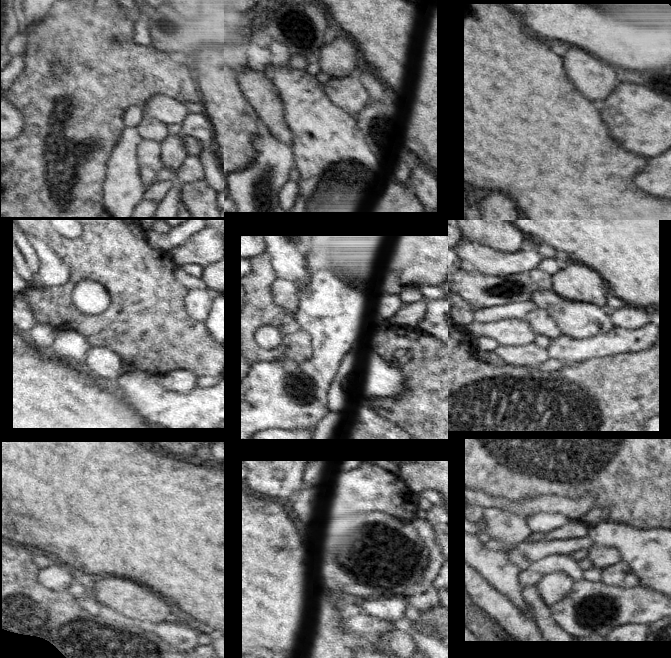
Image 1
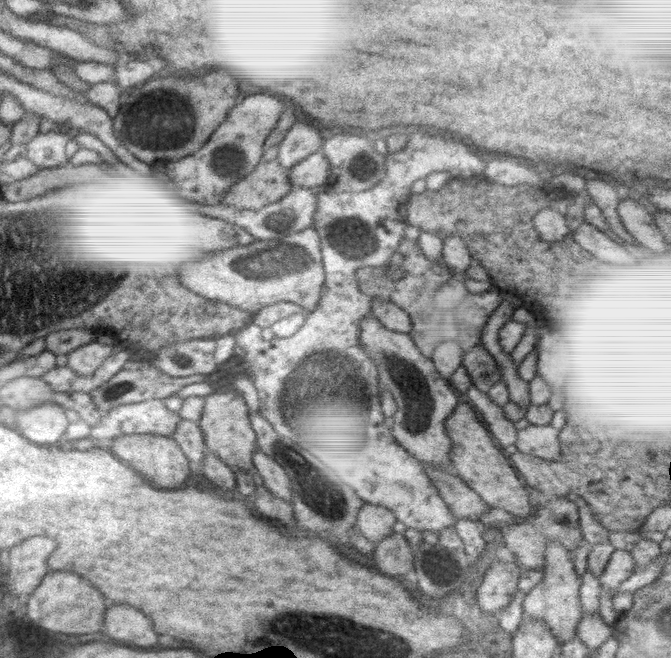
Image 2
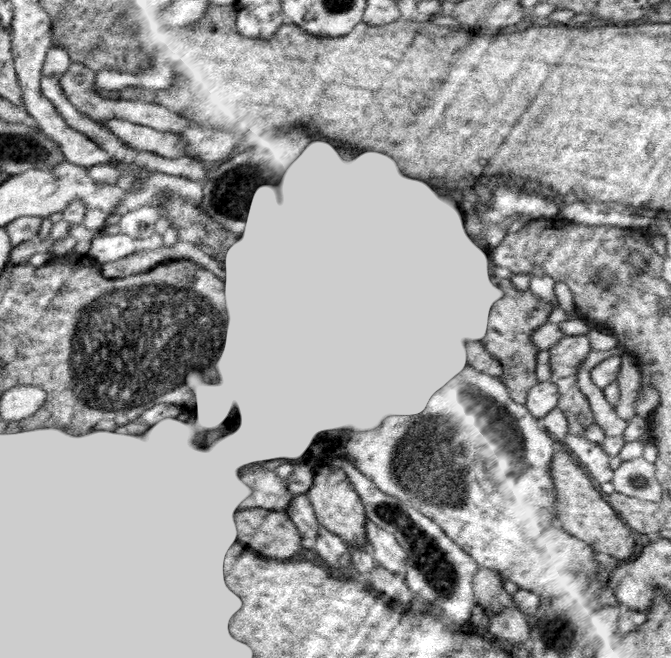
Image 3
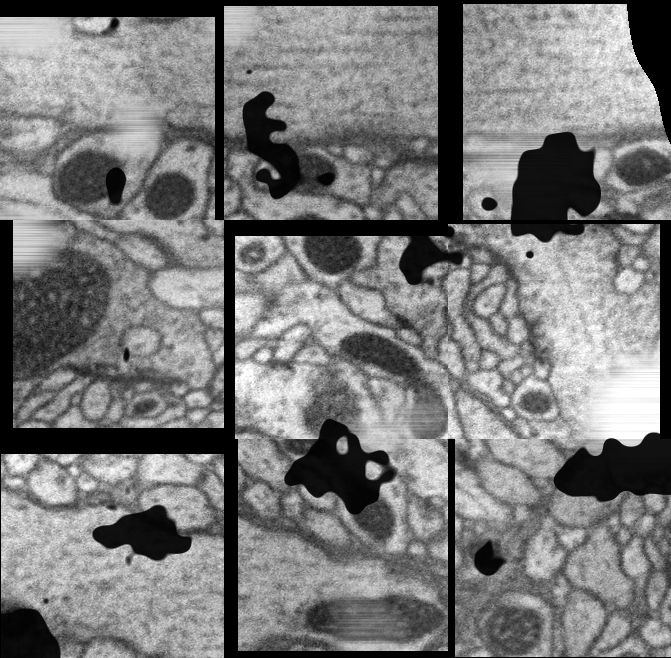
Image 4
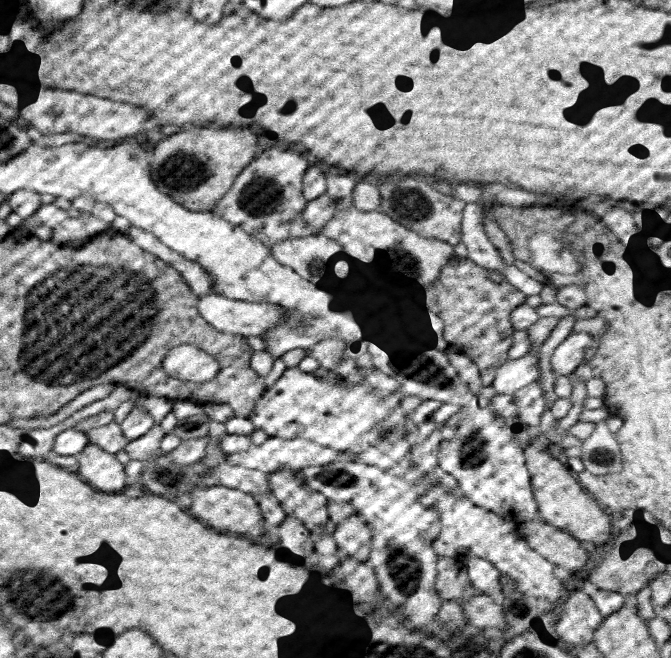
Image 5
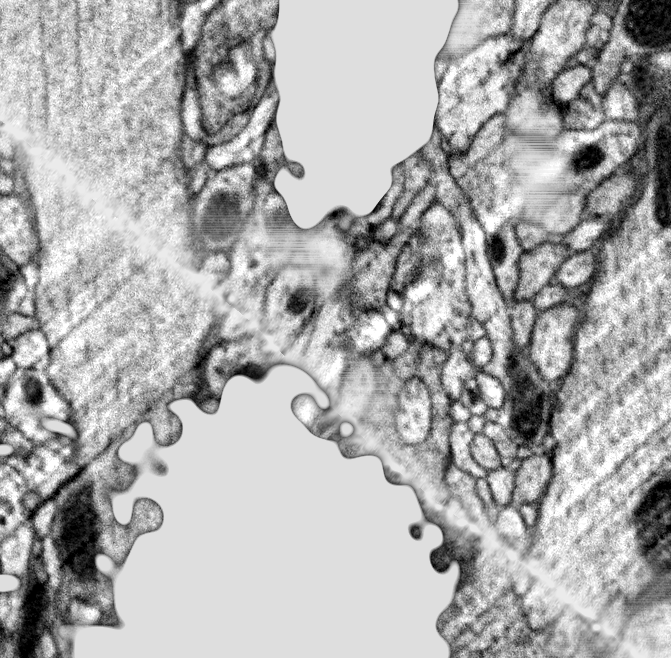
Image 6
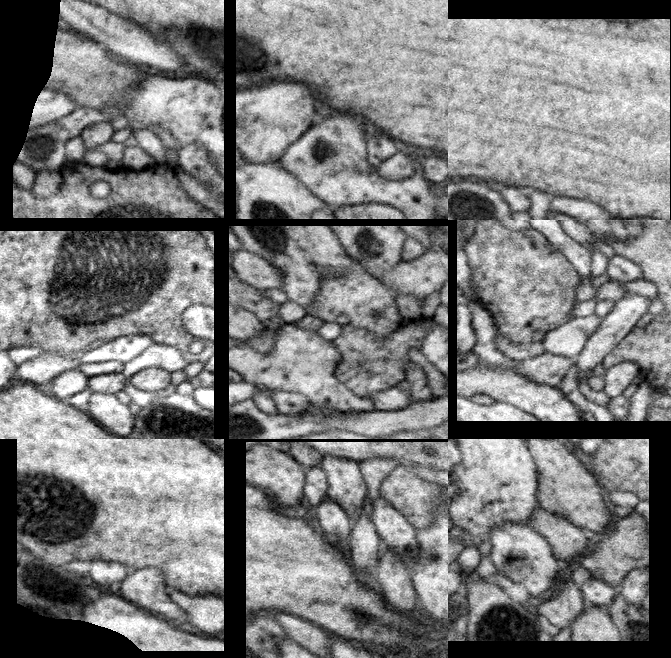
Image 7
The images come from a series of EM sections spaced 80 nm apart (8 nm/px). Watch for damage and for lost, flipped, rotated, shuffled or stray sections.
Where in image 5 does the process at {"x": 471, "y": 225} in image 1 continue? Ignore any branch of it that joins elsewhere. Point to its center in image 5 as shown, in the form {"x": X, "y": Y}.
{"x": 226, "y": 510}

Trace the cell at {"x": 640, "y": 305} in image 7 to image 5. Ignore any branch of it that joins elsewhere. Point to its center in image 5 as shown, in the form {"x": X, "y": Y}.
{"x": 572, "y": 352}

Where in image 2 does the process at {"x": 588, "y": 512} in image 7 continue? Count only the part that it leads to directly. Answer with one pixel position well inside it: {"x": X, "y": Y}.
{"x": 477, "y": 458}

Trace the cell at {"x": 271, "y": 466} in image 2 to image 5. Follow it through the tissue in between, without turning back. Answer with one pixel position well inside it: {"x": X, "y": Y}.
{"x": 353, "y": 537}

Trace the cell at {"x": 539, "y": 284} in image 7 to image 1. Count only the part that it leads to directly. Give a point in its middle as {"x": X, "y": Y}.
{"x": 259, "y": 309}

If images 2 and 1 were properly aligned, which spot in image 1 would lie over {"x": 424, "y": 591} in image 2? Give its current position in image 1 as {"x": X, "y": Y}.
{"x": 323, "y": 5}

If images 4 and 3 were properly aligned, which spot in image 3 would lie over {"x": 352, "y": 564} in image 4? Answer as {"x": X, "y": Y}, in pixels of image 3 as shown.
{"x": 417, "y": 638}

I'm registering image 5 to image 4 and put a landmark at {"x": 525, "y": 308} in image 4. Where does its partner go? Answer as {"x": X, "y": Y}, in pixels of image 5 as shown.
{"x": 604, "y": 362}

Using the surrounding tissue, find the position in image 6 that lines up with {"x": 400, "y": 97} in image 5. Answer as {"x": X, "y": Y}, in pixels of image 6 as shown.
{"x": 127, "y": 260}

